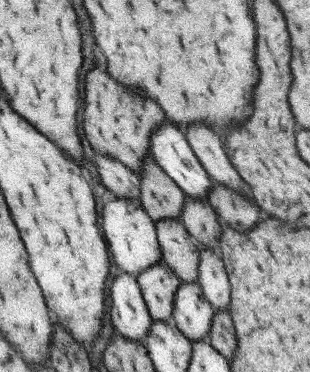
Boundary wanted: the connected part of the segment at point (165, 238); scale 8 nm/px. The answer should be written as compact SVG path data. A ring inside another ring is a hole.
M179 217L164 218L155 223L157 240L162 247L162 259L172 268L173 273L180 281L196 281L199 275L198 265L200 264L200 249L197 241L188 233Z

